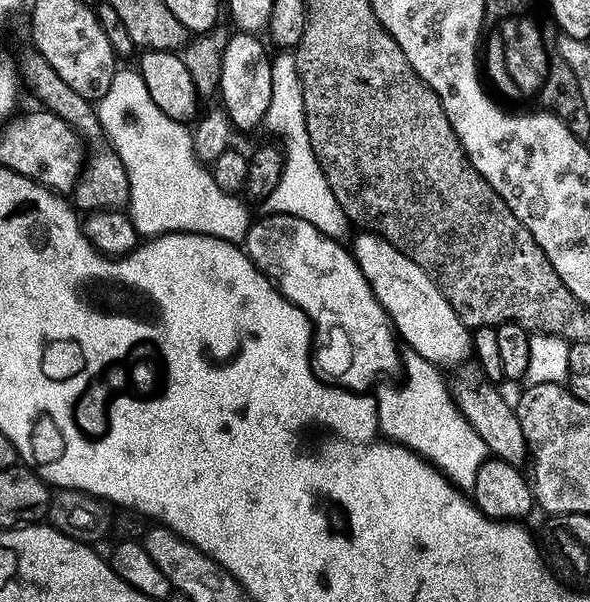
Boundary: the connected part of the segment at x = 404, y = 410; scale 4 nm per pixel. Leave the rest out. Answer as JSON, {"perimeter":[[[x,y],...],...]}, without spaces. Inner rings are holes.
{"perimeter":[[[406,350],[401,383],[385,381],[376,388],[377,425],[380,434],[388,442],[410,447],[417,455],[422,455],[427,463],[439,468],[445,478],[457,487],[472,489],[479,465],[490,458],[489,450],[483,437],[471,429],[467,417],[463,417],[457,408],[450,384],[445,384],[441,375],[444,375],[442,368],[436,363],[427,361],[427,357],[419,357],[419,353]]]}

